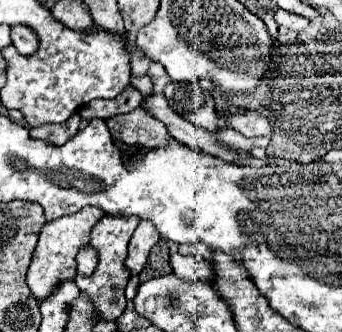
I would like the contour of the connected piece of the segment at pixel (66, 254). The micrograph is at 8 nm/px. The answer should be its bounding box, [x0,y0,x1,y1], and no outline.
[27,206,105,302]

